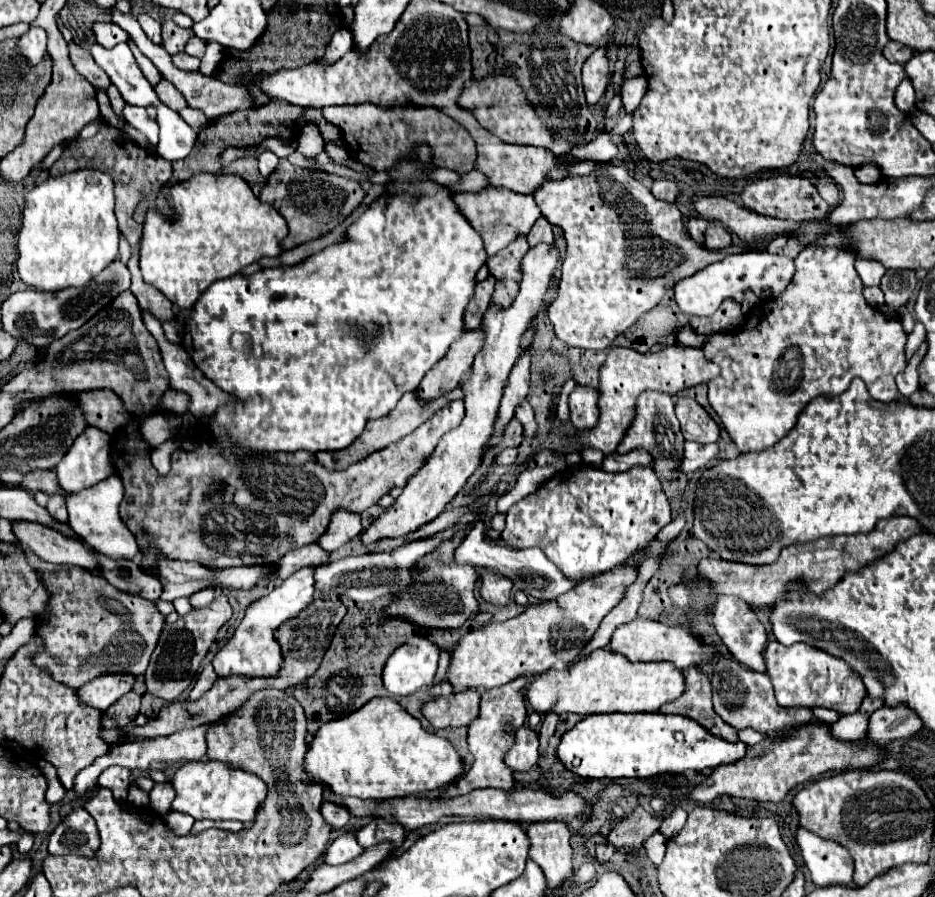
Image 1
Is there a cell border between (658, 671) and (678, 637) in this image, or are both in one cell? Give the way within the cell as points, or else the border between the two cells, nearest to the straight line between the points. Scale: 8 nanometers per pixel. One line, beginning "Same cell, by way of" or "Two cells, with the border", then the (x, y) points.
Two cells, with the border (608, 647), (609, 650), (612, 650), (615, 654), (621, 654), (622, 657), (626, 658), (626, 661), (632, 663), (672, 662), (678, 669), (683, 671)

